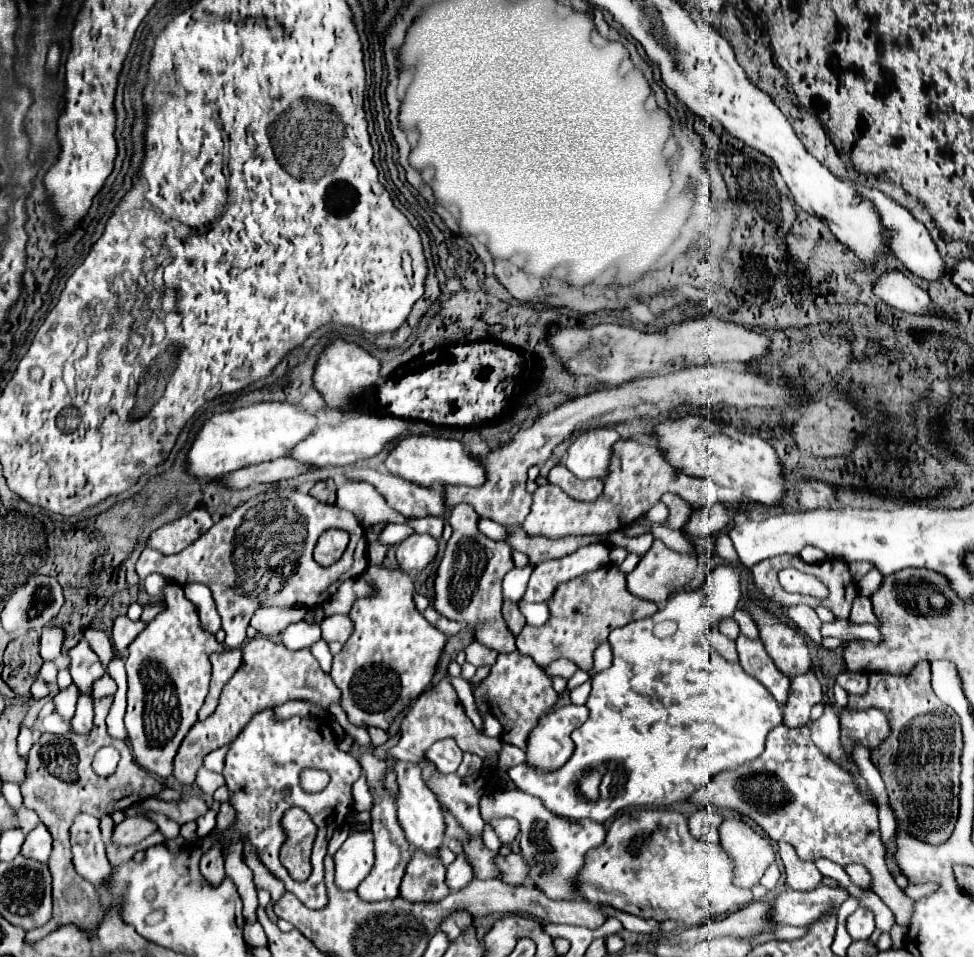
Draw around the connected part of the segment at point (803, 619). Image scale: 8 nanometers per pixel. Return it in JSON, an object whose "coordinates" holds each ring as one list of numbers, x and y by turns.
{"coordinates":[[807,604,789,606,789,618,799,630,805,632,805,636,809,636,813,642,821,642,821,620,811,606]]}

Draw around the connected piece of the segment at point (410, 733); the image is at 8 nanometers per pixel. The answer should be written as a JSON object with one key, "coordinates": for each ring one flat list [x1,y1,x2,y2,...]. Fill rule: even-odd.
{"coordinates":[[443,678,437,686,429,688,427,692,423,692,415,704,411,706,411,710,403,716,401,720,401,738,399,742,389,751,389,756,397,758,397,760,407,760,407,762,421,762,425,758,427,748,443,738,453,738,457,742,457,746,463,752,473,752,481,756,482,760,489,756,498,756,500,754,502,743,500,738,487,737,480,733,463,710,463,704,457,698,457,692,451,684,449,678]]}

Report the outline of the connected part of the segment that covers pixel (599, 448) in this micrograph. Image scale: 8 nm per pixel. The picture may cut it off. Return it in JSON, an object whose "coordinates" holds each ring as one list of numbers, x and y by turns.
{"coordinates":[[609,426,575,432,563,464,581,480,603,478,607,474,611,446,617,440,619,434]]}

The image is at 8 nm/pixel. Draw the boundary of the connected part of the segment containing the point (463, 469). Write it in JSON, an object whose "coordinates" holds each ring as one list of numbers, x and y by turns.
{"coordinates":[[405,436,395,442,389,456,385,458,385,468,405,480,411,480,419,486,431,484,453,484,453,486,479,486,483,484,483,468,471,458,471,454,457,440,435,438,435,436]]}

